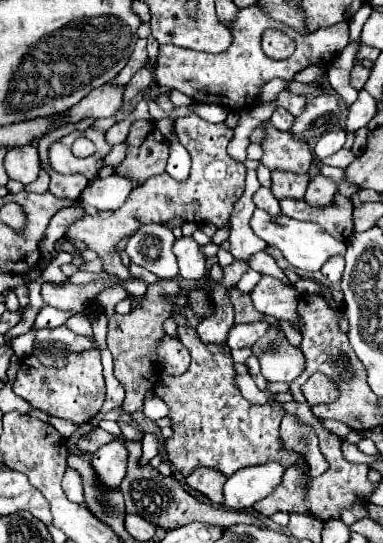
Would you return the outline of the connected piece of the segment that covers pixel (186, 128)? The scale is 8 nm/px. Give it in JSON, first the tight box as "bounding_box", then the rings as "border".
{"bounding_box":[67,112,245,278],"border":[[[195,112],[187,114],[187,116],[181,116],[175,120],[175,126],[177,126],[177,136],[179,136],[179,142],[183,142],[183,146],[187,148],[187,152],[191,154],[191,174],[185,182],[177,182],[173,180],[167,172],[159,174],[159,176],[151,176],[141,188],[135,188],[131,190],[127,202],[115,210],[115,212],[99,212],[97,216],[85,216],[77,222],[73,222],[69,226],[69,232],[67,236],[73,236],[75,240],[87,244],[87,248],[95,250],[99,256],[105,258],[105,270],[111,272],[111,274],[117,274],[119,278],[129,278],[129,267],[122,264],[119,254],[115,254],[115,244],[123,238],[123,236],[129,236],[133,234],[139,226],[143,224],[151,224],[151,222],[165,222],[165,220],[171,220],[171,218],[181,218],[185,222],[211,222],[215,224],[217,228],[227,228],[229,226],[229,216],[231,216],[231,198],[239,198],[245,190],[245,166],[241,162],[237,162],[235,158],[231,158],[227,154],[227,144],[233,136],[233,130],[227,128],[225,124],[213,124],[213,122],[207,122],[203,118],[199,118]]]}

